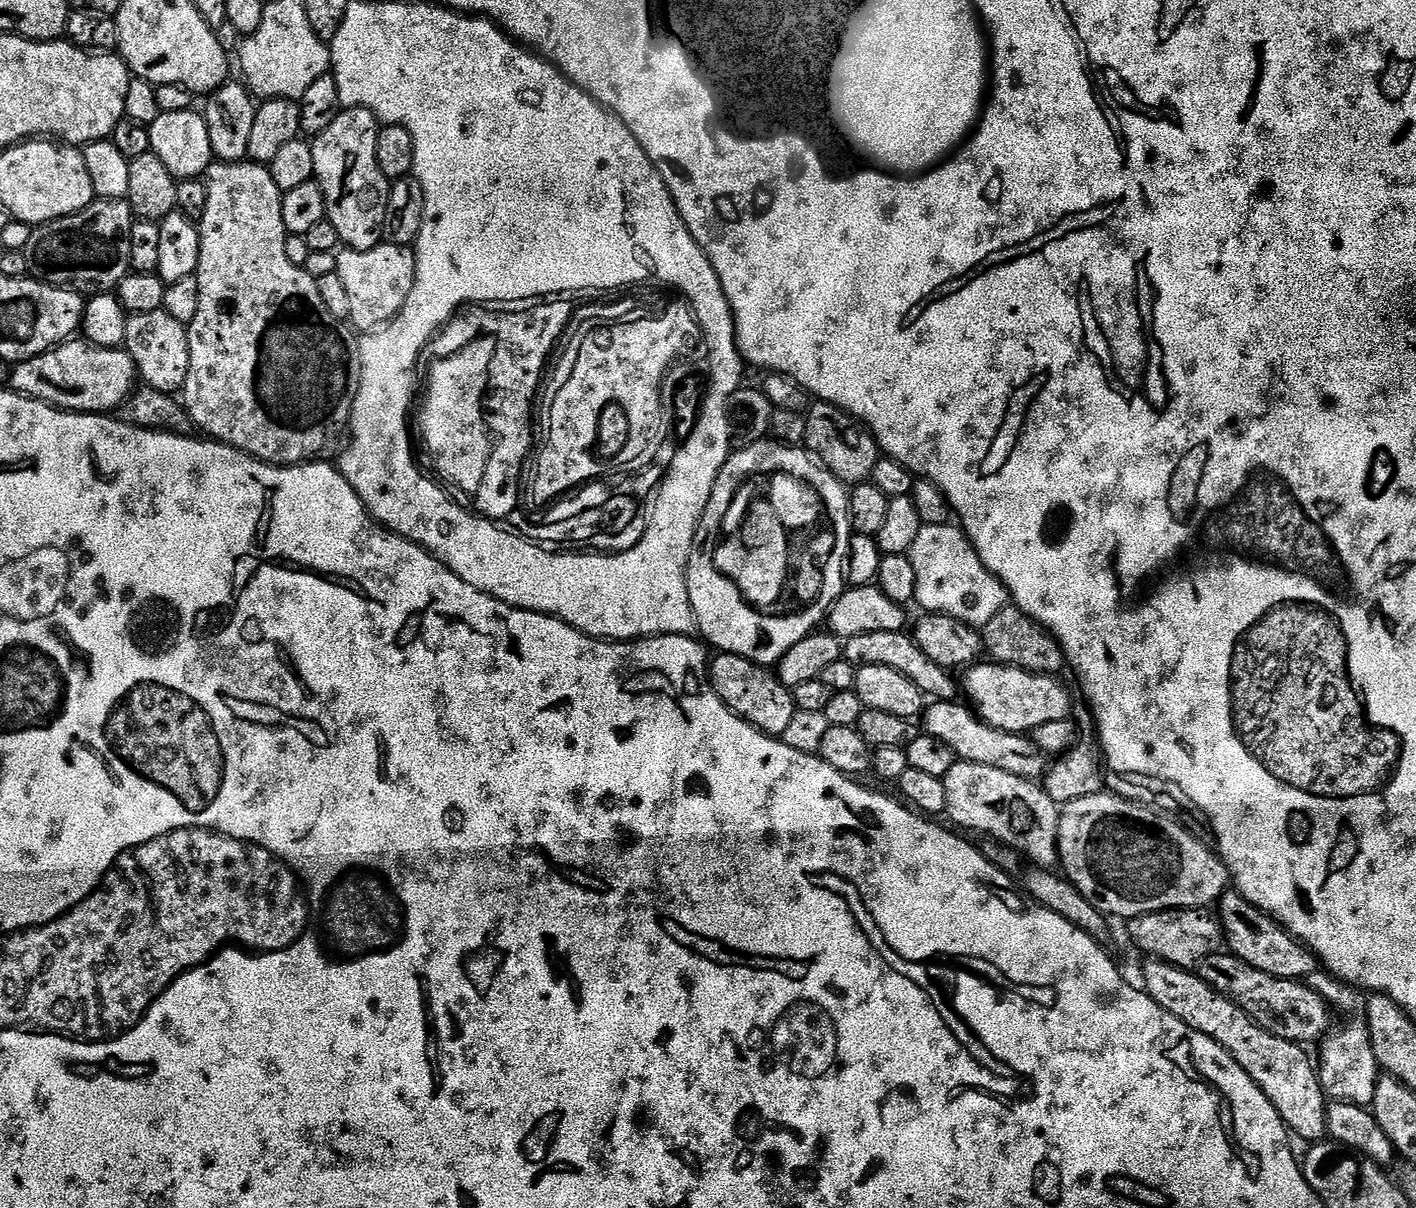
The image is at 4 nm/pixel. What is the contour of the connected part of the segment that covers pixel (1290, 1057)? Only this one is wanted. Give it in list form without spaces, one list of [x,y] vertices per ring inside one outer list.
[[[1149,959],[1144,968],[1143,991],[1158,1002],[1174,1018],[1186,1022],[1194,1030],[1206,1034],[1222,1046],[1242,1070],[1266,1094],[1268,1101],[1278,1110],[1284,1127],[1297,1141],[1320,1142],[1328,1136],[1329,1097],[1324,1095],[1317,1065],[1308,1057],[1309,1049],[1293,1040],[1278,1038],[1258,1026],[1234,1002],[1218,994],[1195,971],[1175,968],[1162,960]]]

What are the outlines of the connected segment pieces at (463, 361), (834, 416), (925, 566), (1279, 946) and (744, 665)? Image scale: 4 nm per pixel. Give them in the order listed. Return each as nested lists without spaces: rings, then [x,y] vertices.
[[[484,334],[458,353],[437,359],[428,372],[424,409],[420,412],[420,432],[429,454],[436,459],[439,479],[449,480],[458,491],[468,494],[474,494],[478,486],[482,486],[494,443],[488,431],[488,421],[484,419],[484,397],[495,349],[490,336]]]
[[[816,402],[807,409],[806,438],[803,447],[807,448],[821,464],[825,464],[842,483],[855,486],[867,484],[874,474],[874,466],[880,461],[881,451],[876,439],[849,412],[835,408],[832,404]]]
[[[955,523],[923,525],[908,557],[910,562],[914,562],[915,603],[921,604],[924,612],[941,612],[980,630],[986,622],[990,622],[990,618],[994,618],[994,614],[998,614],[998,610],[1009,603],[1010,597],[1004,583],[990,570],[986,570],[963,527]]]
[[[1229,890],[1220,895],[1218,901],[1220,931],[1224,933],[1224,944],[1233,956],[1242,958],[1254,970],[1270,974],[1274,978],[1307,981],[1311,972],[1317,971],[1318,961],[1314,953],[1299,940],[1290,935],[1273,916],[1267,916],[1258,906],[1246,902],[1241,892]]]
[[[720,652],[710,660],[708,678],[712,681],[712,689],[725,706],[750,726],[767,736],[783,737],[784,731],[792,724],[792,719],[798,716],[798,709],[792,689],[788,688],[777,677],[771,667],[755,664],[738,654]]]

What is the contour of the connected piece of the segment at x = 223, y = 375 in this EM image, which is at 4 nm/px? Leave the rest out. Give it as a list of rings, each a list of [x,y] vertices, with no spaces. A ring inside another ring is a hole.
[[[214,162],[208,171],[202,177],[206,186],[206,214],[202,214],[202,218],[198,221],[200,230],[200,253],[198,254],[198,266],[196,267],[195,276],[198,278],[198,314],[194,314],[194,322],[187,325],[188,341],[190,342],[190,370],[186,374],[186,382],[182,389],[182,403],[188,412],[188,417],[192,419],[193,425],[197,429],[201,428],[205,437],[211,438],[221,444],[229,444],[230,447],[244,452],[247,456],[254,456],[257,460],[262,460],[266,464],[275,464],[277,466],[291,466],[294,464],[310,464],[313,462],[328,462],[333,458],[341,455],[342,449],[346,444],[346,437],[350,432],[352,422],[352,407],[354,406],[354,398],[358,394],[358,382],[360,381],[360,346],[357,337],[354,335],[353,329],[347,323],[338,318],[334,318],[334,314],[330,314],[330,310],[326,310],[326,305],[322,303],[322,294],[318,294],[318,286],[316,279],[304,268],[294,266],[294,262],[290,262],[290,258],[286,258],[286,238],[288,231],[282,222],[282,198],[284,193],[274,182],[271,171],[263,164],[255,162],[241,162],[238,164],[226,164],[223,162]]]

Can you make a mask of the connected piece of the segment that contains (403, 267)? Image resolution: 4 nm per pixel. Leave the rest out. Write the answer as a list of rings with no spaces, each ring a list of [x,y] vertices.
[[[387,242],[361,252],[350,248],[337,255],[336,273],[348,292],[351,327],[360,334],[375,332],[406,306],[406,298],[410,298],[416,281],[416,253],[411,247]]]

